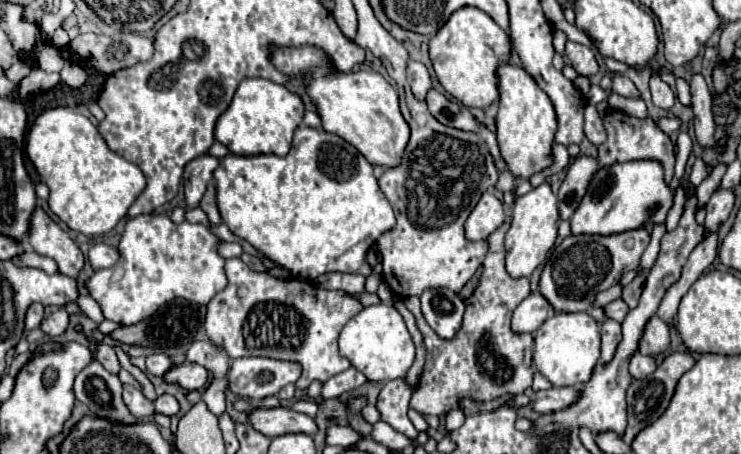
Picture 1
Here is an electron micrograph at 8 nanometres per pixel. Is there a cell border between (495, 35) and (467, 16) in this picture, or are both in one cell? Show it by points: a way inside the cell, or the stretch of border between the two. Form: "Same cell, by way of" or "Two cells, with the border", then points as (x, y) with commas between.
Same cell, by way of (481, 20)

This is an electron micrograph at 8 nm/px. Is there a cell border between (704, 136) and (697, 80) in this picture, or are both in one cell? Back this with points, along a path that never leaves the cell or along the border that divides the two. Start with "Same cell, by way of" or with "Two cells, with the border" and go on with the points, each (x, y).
Same cell, by way of (706, 109)

